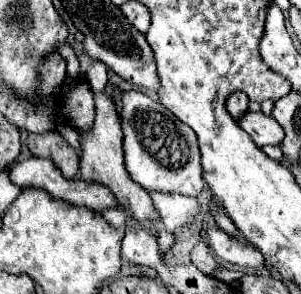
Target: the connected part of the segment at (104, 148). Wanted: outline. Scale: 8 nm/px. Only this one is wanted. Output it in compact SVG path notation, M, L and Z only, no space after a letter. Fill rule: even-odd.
M94 92L94 110L96 110L96 118L94 124L90 128L90 132L78 132L80 134L80 146L82 146L82 154L80 154L80 178L86 182L100 182L104 186L108 186L114 196L118 198L118 204L122 210L126 210L132 218L136 220L144 220L150 218L156 228L158 228L158 244L162 254L166 256L174 244L174 234L168 234L162 228L162 222L158 218L158 214L154 212L150 194L140 186L134 184L134 180L130 180L130 174L124 168L124 150L122 150L122 128L118 122L118 112L116 106L110 98L108 92Z

